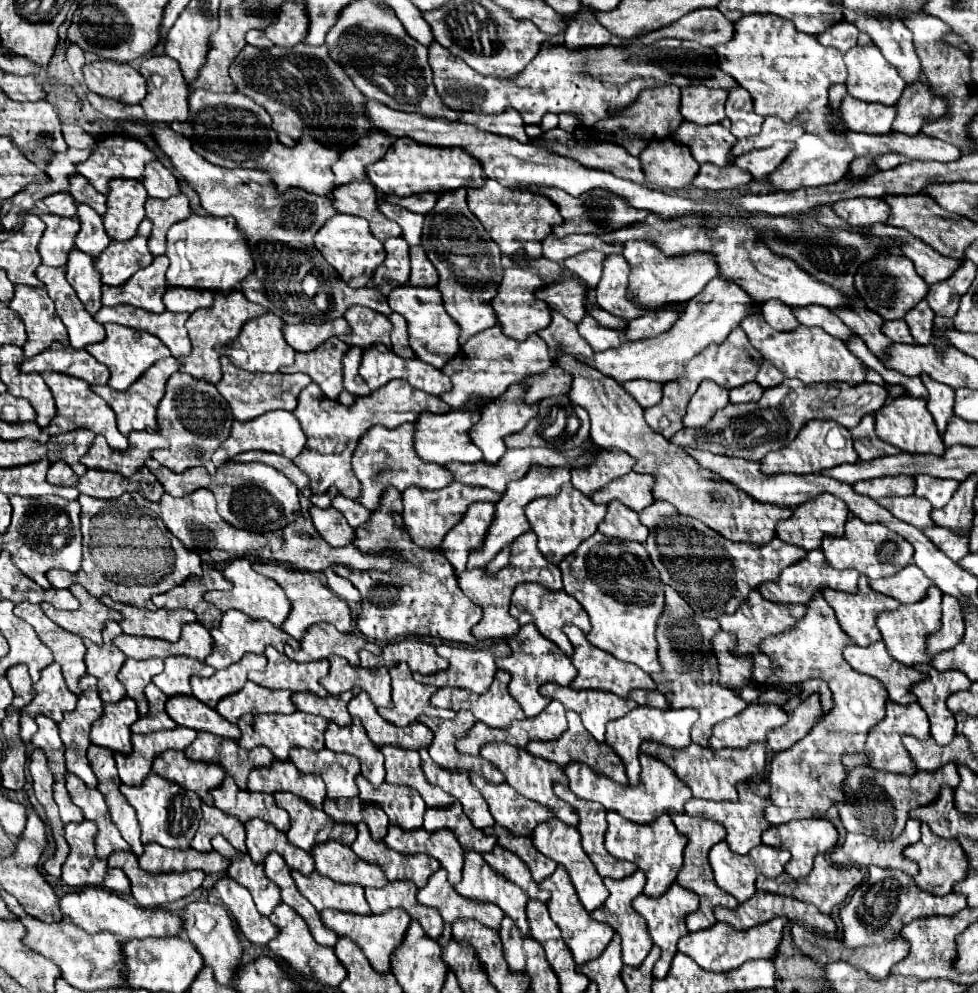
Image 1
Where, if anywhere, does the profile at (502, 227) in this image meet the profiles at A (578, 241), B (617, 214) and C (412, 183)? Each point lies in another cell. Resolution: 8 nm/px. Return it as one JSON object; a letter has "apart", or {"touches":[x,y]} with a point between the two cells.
{"A":{"touches":[543,238]},"B":{"touches":[555,204]},"C":{"touches":[478,186]}}

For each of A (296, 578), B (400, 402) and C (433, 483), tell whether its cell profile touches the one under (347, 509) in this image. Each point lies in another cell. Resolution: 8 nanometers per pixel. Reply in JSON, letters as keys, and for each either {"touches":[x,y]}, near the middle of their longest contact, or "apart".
{"A":"apart","B":{"touches":[346,496]},"C":{"touches":[362,505]}}

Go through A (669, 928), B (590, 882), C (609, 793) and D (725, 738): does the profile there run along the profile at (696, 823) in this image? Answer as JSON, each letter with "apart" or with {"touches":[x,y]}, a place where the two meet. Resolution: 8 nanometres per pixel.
{"A":{"touches":[698,902]},"B":"apart","C":{"touches":[676,812]},"D":"apart"}

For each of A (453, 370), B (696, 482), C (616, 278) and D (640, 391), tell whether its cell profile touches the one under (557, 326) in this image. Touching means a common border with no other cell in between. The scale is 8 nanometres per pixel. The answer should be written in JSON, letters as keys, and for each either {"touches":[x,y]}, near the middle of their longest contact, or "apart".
{"A":{"touches":[547,347]},"B":{"touches":[563,351]},"C":"apart","D":"apart"}

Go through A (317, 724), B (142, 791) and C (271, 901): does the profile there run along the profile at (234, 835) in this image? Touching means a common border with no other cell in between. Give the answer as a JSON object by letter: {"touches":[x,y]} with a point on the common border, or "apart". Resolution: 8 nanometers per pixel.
{"A":"apart","B":{"touches":[198,823]},"C":{"touches":[227,842]}}

